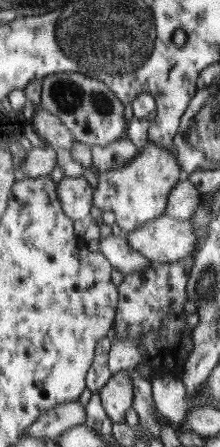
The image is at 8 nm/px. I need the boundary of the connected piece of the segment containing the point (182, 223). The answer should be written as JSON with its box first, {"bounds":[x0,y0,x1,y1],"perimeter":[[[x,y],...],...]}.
{"bounds":[124,215,196,264],"perimeter":[[[165,215],[124,235],[134,251],[155,264],[175,263],[193,255],[196,244],[194,228],[189,220]]]}

